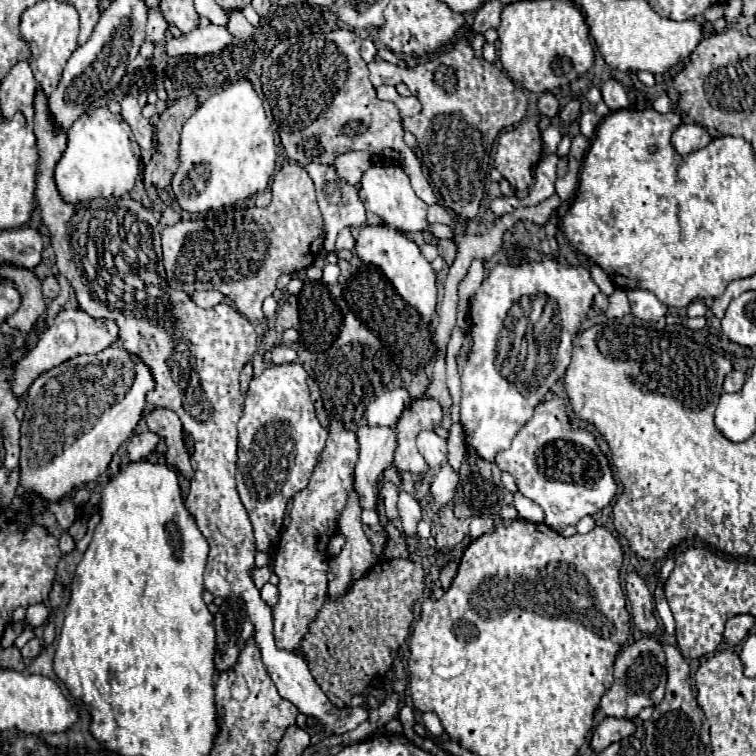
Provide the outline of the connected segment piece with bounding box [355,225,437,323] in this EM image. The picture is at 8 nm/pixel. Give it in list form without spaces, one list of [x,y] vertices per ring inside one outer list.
[[[365,225],[357,237],[357,255],[365,263],[377,265],[395,285],[397,293],[403,297],[407,305],[419,311],[425,323],[433,323],[437,319],[437,285],[435,285],[435,271],[431,263],[423,257],[419,247],[407,239],[401,231],[389,225]]]

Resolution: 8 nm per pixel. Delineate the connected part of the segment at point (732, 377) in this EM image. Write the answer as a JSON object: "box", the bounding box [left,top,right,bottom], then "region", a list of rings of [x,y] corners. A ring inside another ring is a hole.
{"box":[723,369,745,393],"region":[[[733,369],[733,371],[725,377],[723,391],[725,391],[725,393],[737,393],[737,391],[741,391],[743,383],[745,383],[745,373],[739,371],[739,369]]]}

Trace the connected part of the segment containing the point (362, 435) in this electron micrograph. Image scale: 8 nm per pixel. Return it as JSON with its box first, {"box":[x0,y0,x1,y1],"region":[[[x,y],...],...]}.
{"box":[355,425,397,509],"region":[[[359,425],[359,461],[355,467],[355,491],[363,509],[375,509],[375,485],[379,475],[391,465],[397,449],[395,427]]]}

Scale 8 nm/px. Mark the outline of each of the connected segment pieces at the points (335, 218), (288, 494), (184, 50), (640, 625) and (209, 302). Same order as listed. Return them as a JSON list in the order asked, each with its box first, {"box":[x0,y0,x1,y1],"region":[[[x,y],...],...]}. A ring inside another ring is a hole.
[{"box":[305,163,365,249],"region":[[[319,163],[305,165],[305,171],[315,183],[319,209],[325,221],[325,249],[335,249],[337,233],[343,227],[361,227],[365,225],[365,207],[357,195],[357,189],[349,183],[341,183],[337,173]]]},{"box":[237,365,327,553],"region":[[[271,365],[259,377],[253,377],[237,431],[237,491],[253,523],[257,551],[269,553],[283,527],[287,501],[307,487],[327,439],[327,431],[315,417],[303,365]]]},{"box":[165,25,233,55],"region":[[[209,25],[203,29],[193,29],[187,35],[177,39],[169,39],[165,45],[165,53],[175,55],[205,55],[205,53],[219,53],[227,45],[231,45],[233,35],[225,25]]]},{"box":[625,573,657,635],"region":[[[637,573],[627,575],[625,587],[627,587],[627,597],[631,601],[631,615],[633,615],[635,627],[645,635],[653,635],[657,631],[653,595],[649,593],[647,585],[643,583],[643,579]]]},{"box":[193,291,225,309],"region":[[[195,291],[195,293],[193,293],[193,301],[195,301],[199,307],[203,307],[203,309],[209,309],[209,307],[217,305],[221,299],[224,301],[225,297],[223,293],[219,293],[219,291]]]}]

